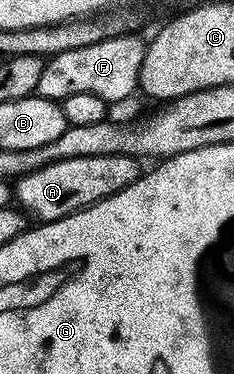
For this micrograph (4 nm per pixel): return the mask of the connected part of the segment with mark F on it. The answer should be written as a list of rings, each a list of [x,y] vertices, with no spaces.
[[[126,33],[99,41],[98,44],[86,45],[79,49],[68,49],[52,56],[46,62],[43,73],[39,73],[39,85],[36,94],[45,99],[58,101],[71,97],[76,92],[91,93],[106,104],[112,105],[138,90],[137,74],[143,65],[146,40],[136,33]]]

